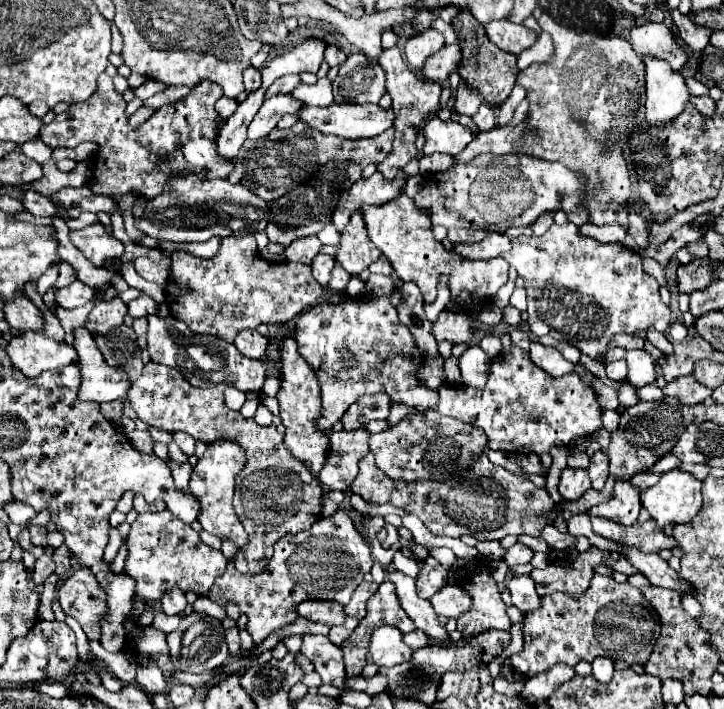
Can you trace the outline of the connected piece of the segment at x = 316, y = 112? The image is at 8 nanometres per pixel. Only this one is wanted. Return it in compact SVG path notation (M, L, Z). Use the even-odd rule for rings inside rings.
M334 102L328 108L306 106L298 118L324 134L334 134L340 138L372 138L394 124L396 112L392 108L384 110L378 104L340 106Z

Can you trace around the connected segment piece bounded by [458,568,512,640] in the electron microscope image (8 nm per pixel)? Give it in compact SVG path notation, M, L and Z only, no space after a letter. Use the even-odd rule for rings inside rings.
M482 568L480 572L470 574L470 578L462 584L468 586L468 590L472 590L472 598L474 598L470 612L458 618L458 630L462 632L462 638L470 640L472 636L484 630L508 632L512 624L506 616L506 606L500 598L492 574L486 568Z

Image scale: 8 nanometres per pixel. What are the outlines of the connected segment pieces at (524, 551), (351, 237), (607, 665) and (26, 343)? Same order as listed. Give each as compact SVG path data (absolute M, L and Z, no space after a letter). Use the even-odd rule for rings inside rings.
M516 542L514 546L510 546L510 548L506 550L506 554L504 554L502 560L504 560L506 566L518 566L518 564L530 562L530 560L532 560L532 554L534 554L534 552L532 552L528 546Z
M358 210L356 214L352 214L350 224L344 228L344 232L340 236L336 260L352 276L356 276L362 270L366 270L380 256L382 256L382 252L370 242L368 234L366 234L366 224L362 218L362 212Z
M596 658L592 662L592 678L596 678L596 682L608 684L612 674L614 674L614 662L612 660L608 660L608 658Z
M28 332L16 336L6 346L12 364L28 378L38 376L44 370L58 370L68 364L76 364L76 350L64 342L54 342L42 332Z

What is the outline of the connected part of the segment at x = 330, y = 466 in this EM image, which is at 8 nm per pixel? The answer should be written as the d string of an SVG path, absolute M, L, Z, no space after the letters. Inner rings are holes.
M364 428L352 432L330 432L328 464L324 464L318 480L326 490L348 490L358 474L358 462L368 454L370 434Z

